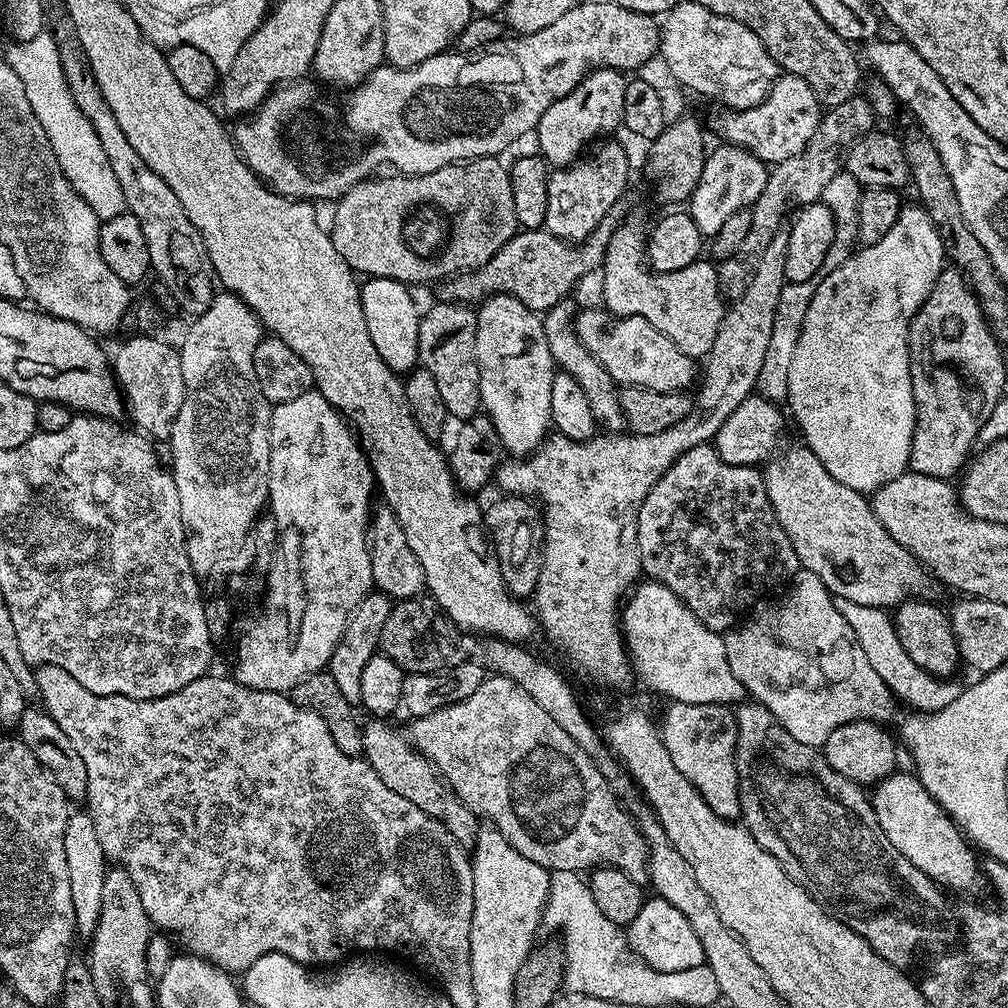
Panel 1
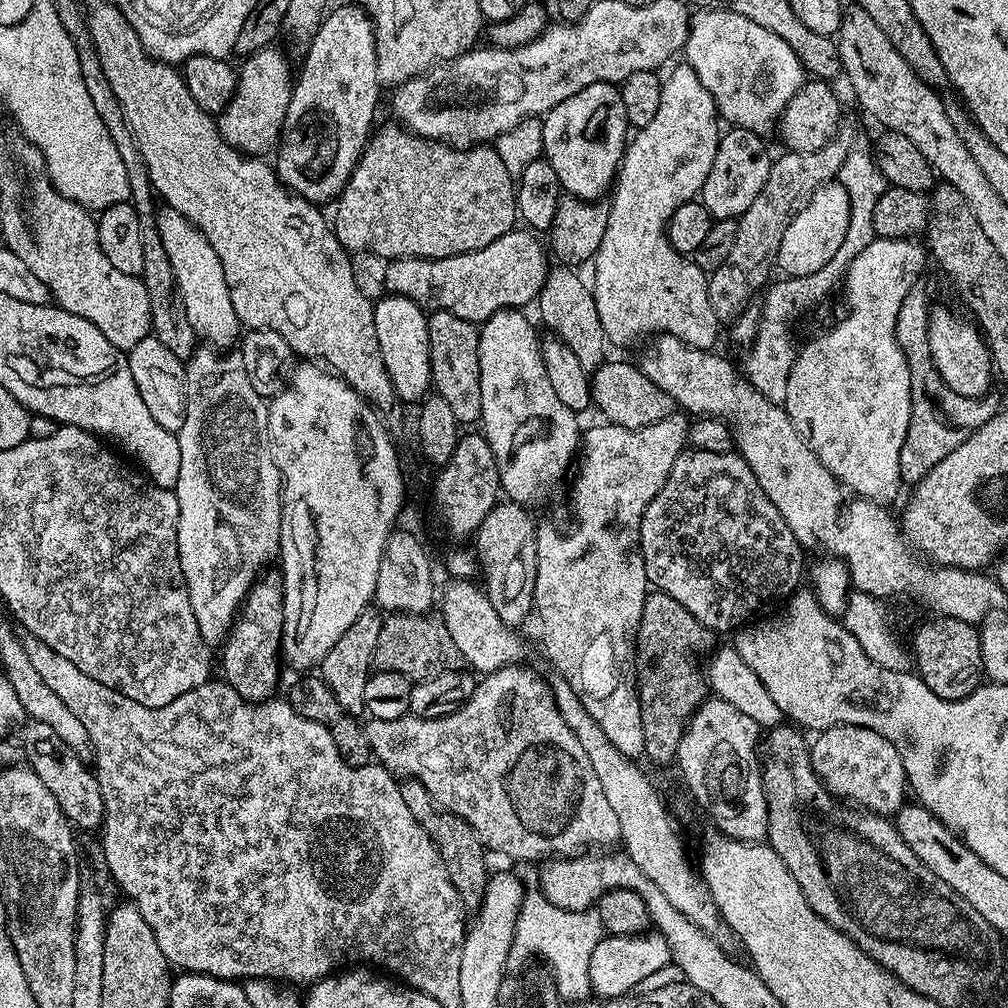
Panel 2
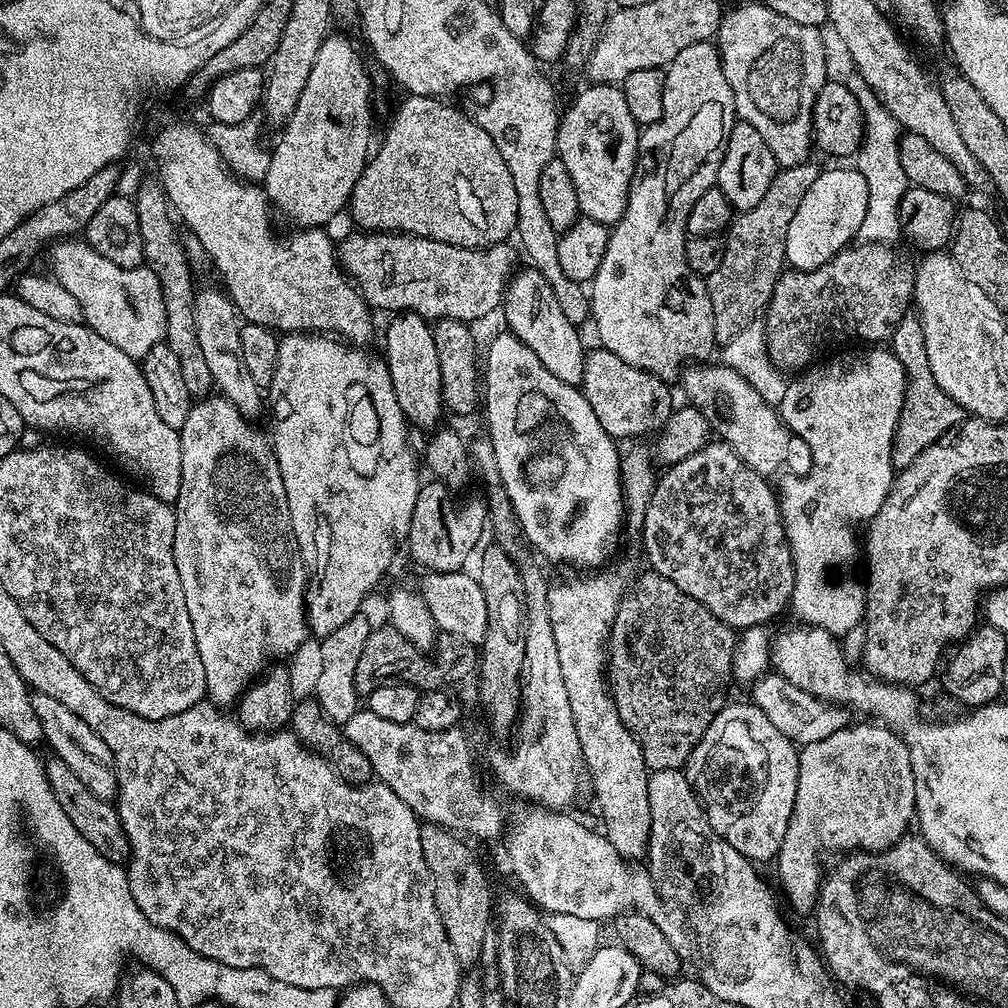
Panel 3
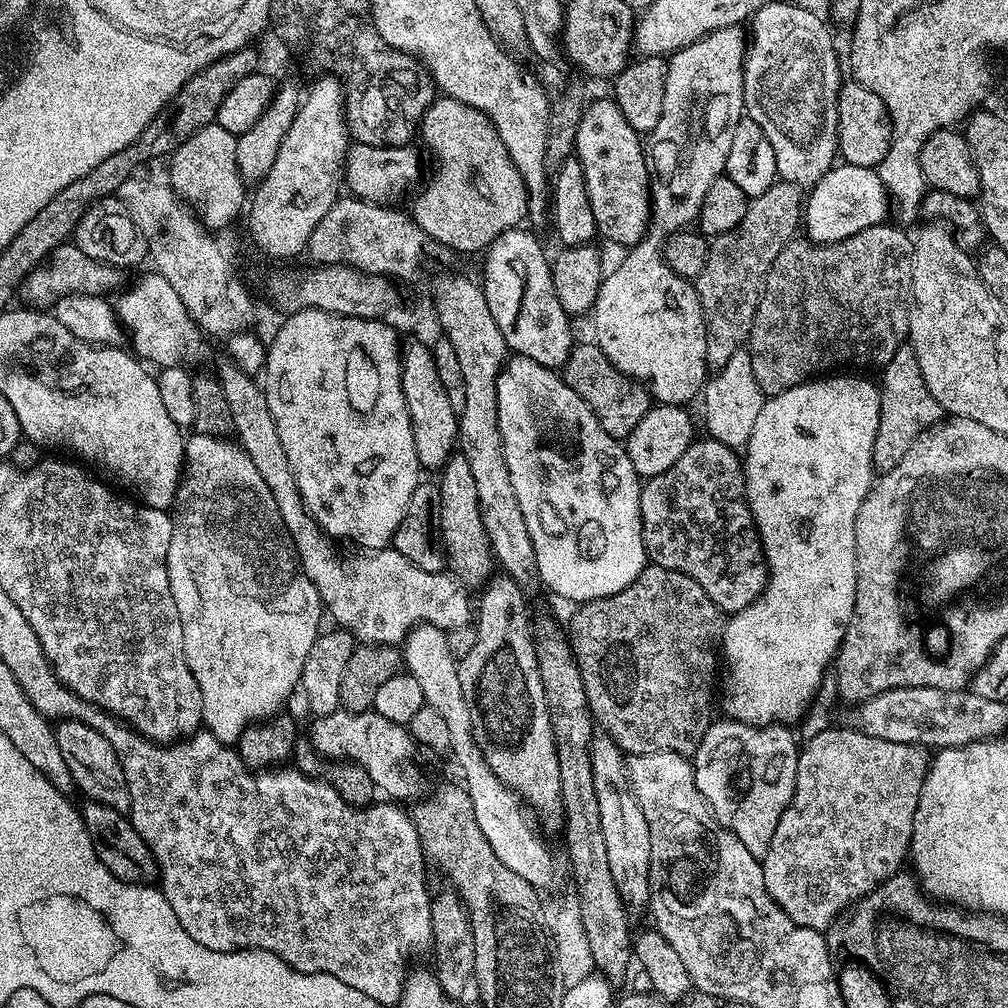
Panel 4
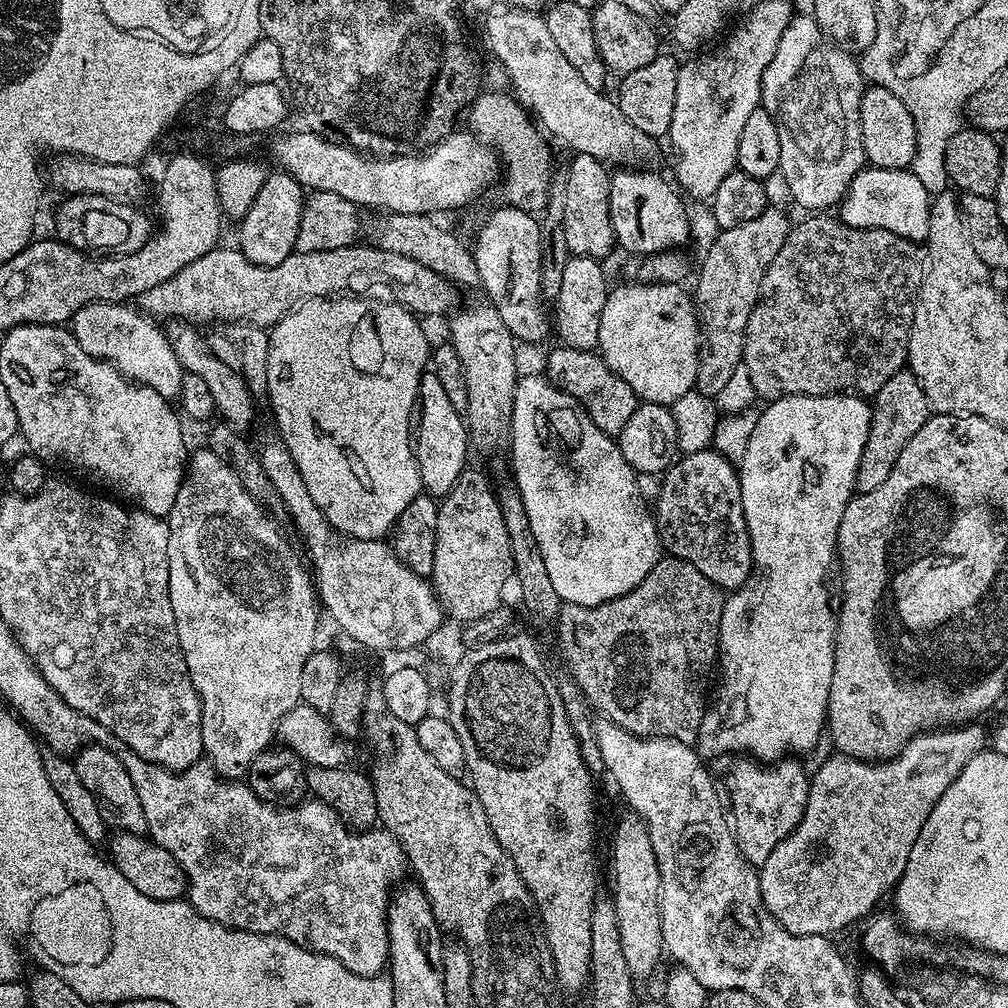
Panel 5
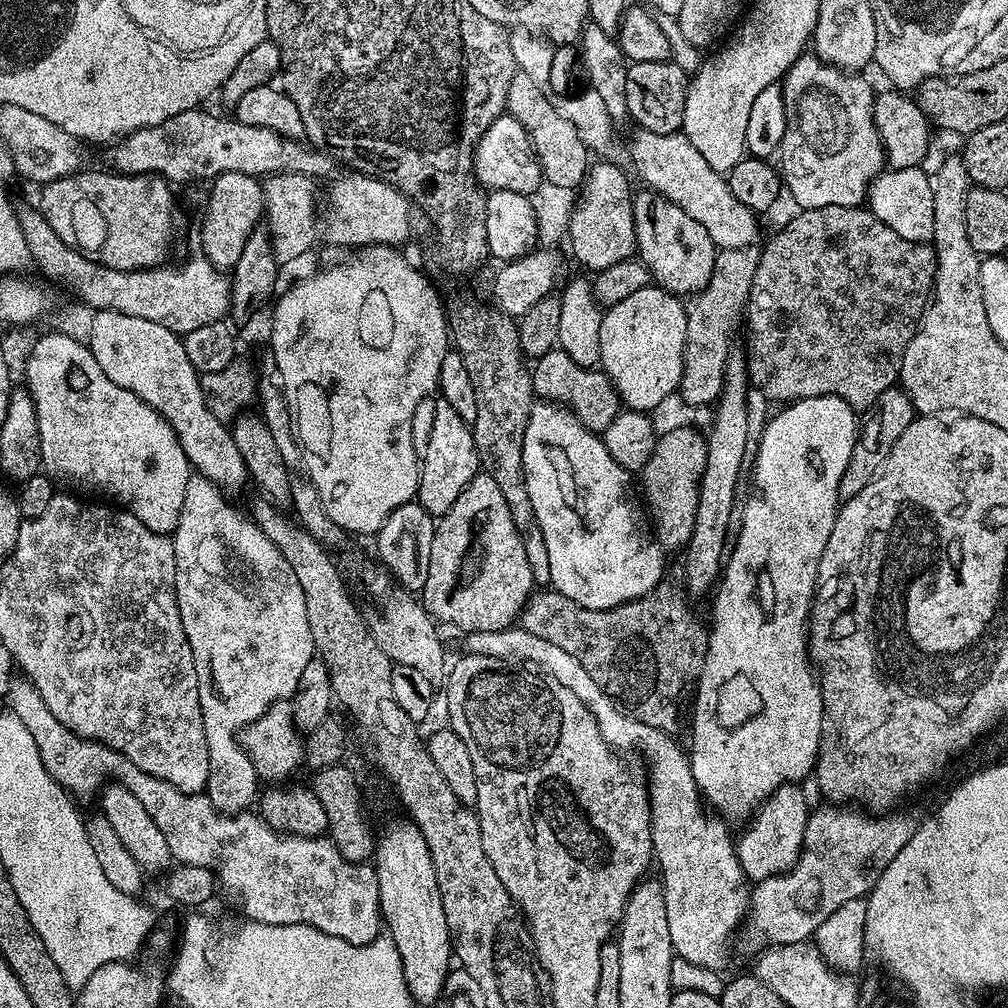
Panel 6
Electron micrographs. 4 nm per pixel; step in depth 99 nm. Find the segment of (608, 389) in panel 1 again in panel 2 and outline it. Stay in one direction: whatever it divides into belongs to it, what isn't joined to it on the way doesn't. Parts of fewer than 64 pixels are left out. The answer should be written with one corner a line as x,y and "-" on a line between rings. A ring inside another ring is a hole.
552,266
548,269
548,277
540,295
539,323
548,327
547,331
560,339
563,344
574,350
578,362
590,374
595,372
606,359
606,337
602,330
602,322
598,318
598,306
592,296
592,289
587,283
584,284
575,276
573,269
568,266

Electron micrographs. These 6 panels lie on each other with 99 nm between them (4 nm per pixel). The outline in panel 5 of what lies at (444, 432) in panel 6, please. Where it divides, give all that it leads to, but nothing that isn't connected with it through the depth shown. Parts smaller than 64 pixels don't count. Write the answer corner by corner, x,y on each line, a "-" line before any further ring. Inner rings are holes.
431,370
425,371
420,380
418,419
414,424
414,451
421,489
433,498
446,495
454,482
458,482
469,463
470,441
465,417
458,410
454,410
449,396
446,395
446,389
439,384

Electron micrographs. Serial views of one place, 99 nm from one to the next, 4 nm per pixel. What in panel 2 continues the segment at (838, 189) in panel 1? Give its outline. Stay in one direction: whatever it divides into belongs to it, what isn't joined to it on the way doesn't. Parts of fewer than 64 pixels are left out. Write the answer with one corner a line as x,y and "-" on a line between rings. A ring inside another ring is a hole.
854,146
850,154
846,154
846,162
842,162
842,170
838,177
838,183
846,190
850,198
850,220
846,230
846,238
842,246
838,246
834,258
822,266
814,274
805,276
789,276
780,278
780,281
769,283
763,293
760,309
760,325
756,331
756,337
752,339
747,349
748,357
742,366
743,375
747,376
748,383
758,390
770,402
783,405
786,398
786,382
790,382
790,370
794,366
798,355
797,345
792,345
792,323
807,310
811,304
816,304
832,287
839,285
848,271
850,262
866,250
871,240
877,239
874,230
874,206
878,206
878,198
882,198
886,181
878,170
873,153
860,146

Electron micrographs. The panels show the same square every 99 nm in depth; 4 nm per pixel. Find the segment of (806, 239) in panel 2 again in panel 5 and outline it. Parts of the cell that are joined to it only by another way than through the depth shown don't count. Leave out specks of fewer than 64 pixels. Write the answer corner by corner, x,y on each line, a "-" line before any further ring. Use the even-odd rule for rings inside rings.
865,166
850,182
838,204
838,216
855,228
885,228
907,240
927,241
930,230
930,193
910,171

